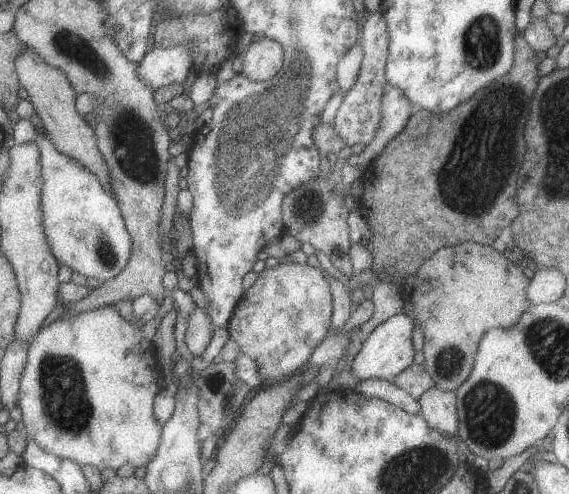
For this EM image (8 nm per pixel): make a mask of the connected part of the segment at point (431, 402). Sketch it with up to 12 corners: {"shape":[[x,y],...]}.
{"shape":[[428,389],[421,414],[433,428],[458,436],[455,391]]}

